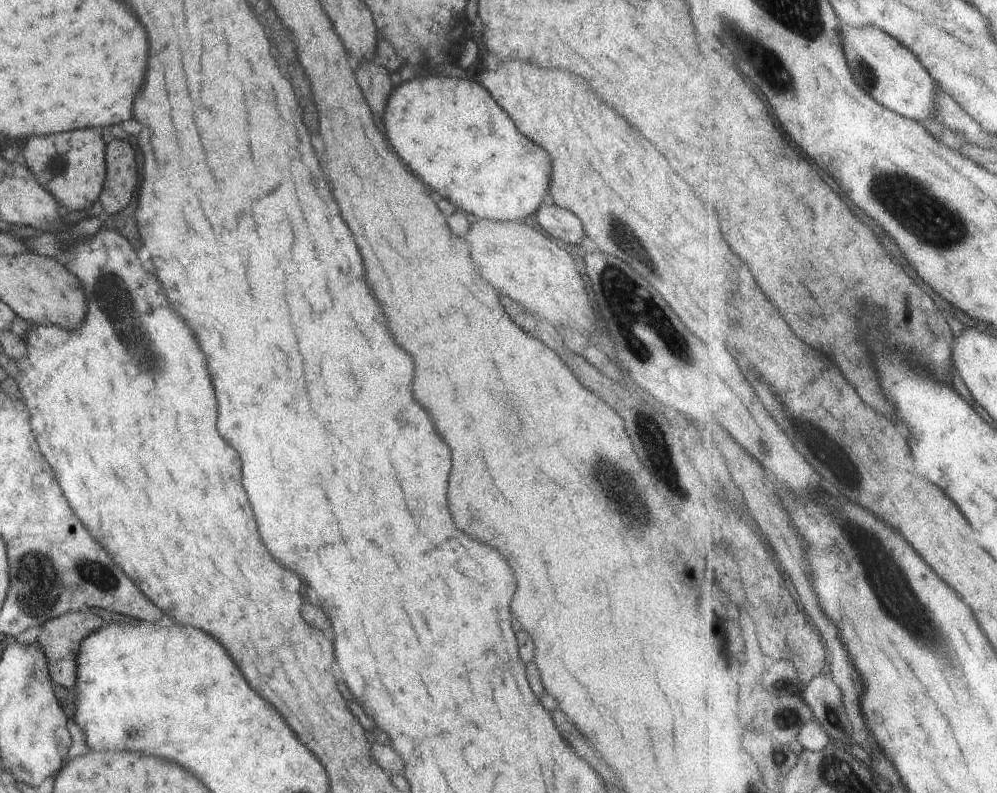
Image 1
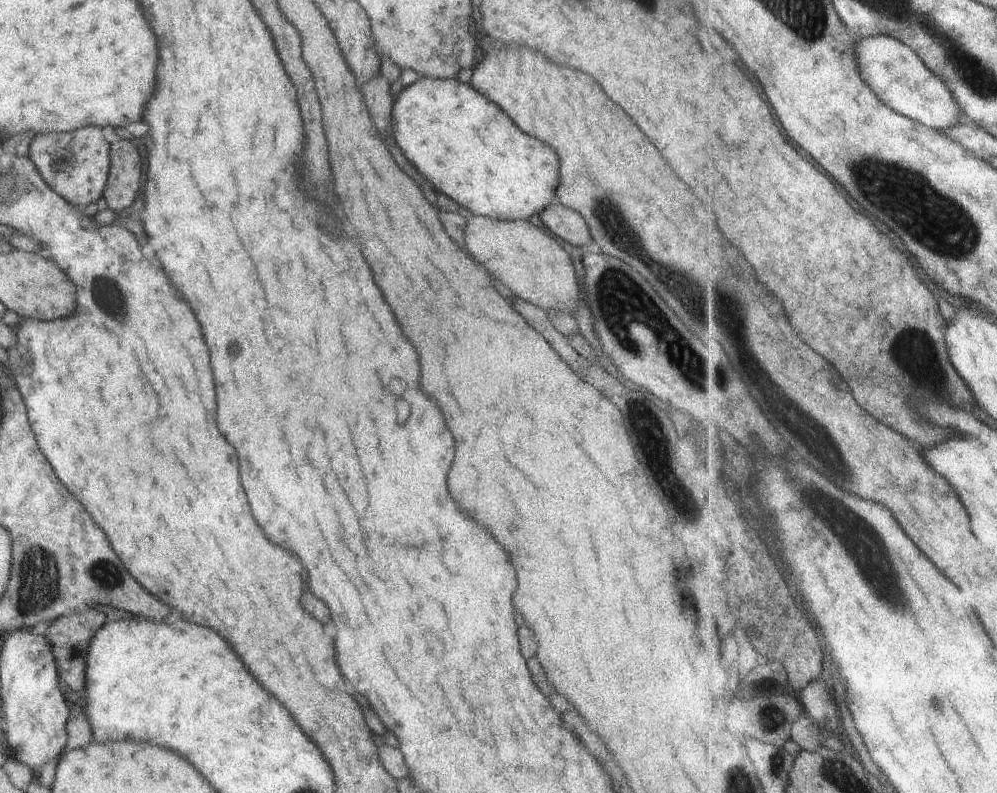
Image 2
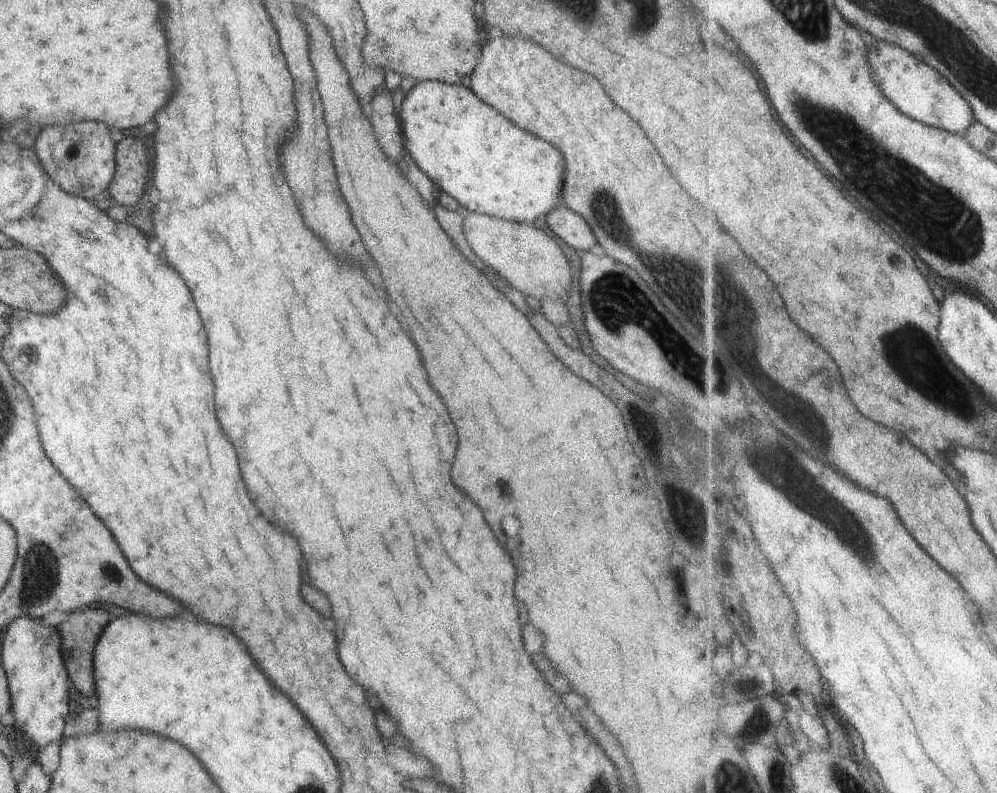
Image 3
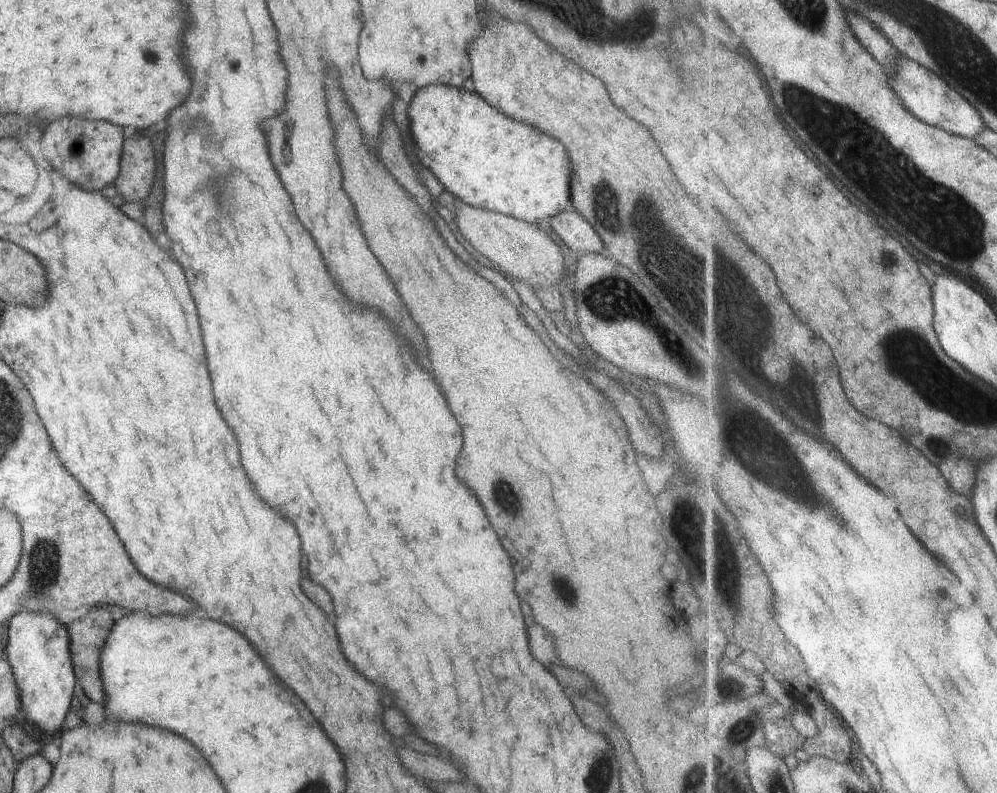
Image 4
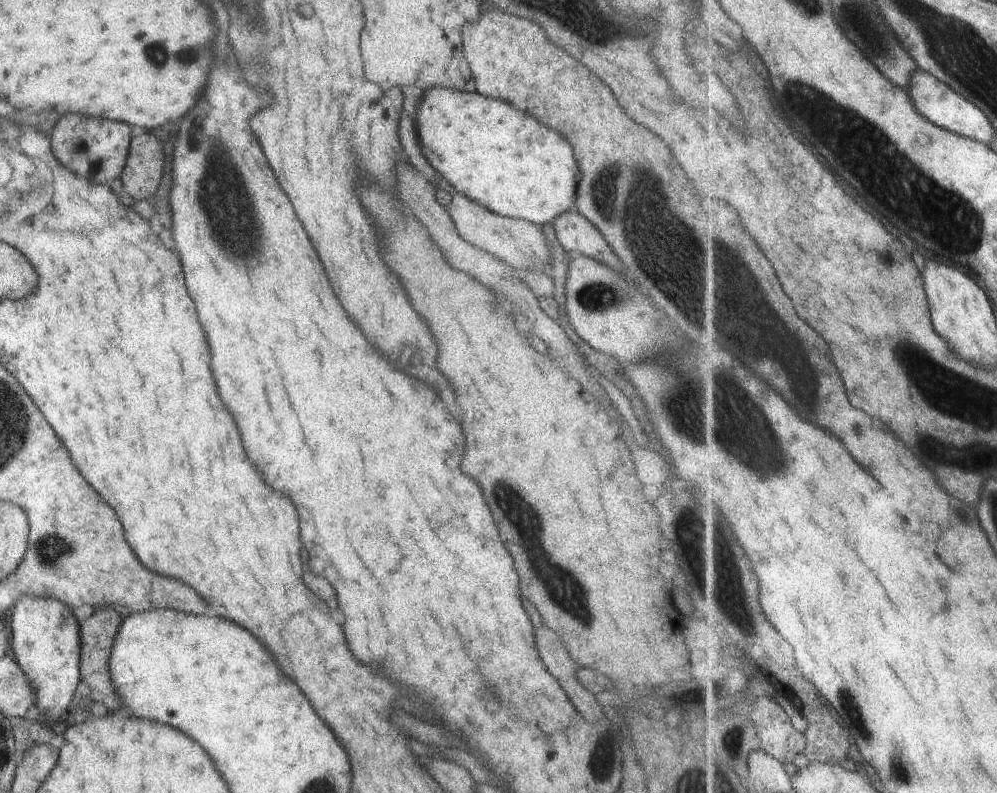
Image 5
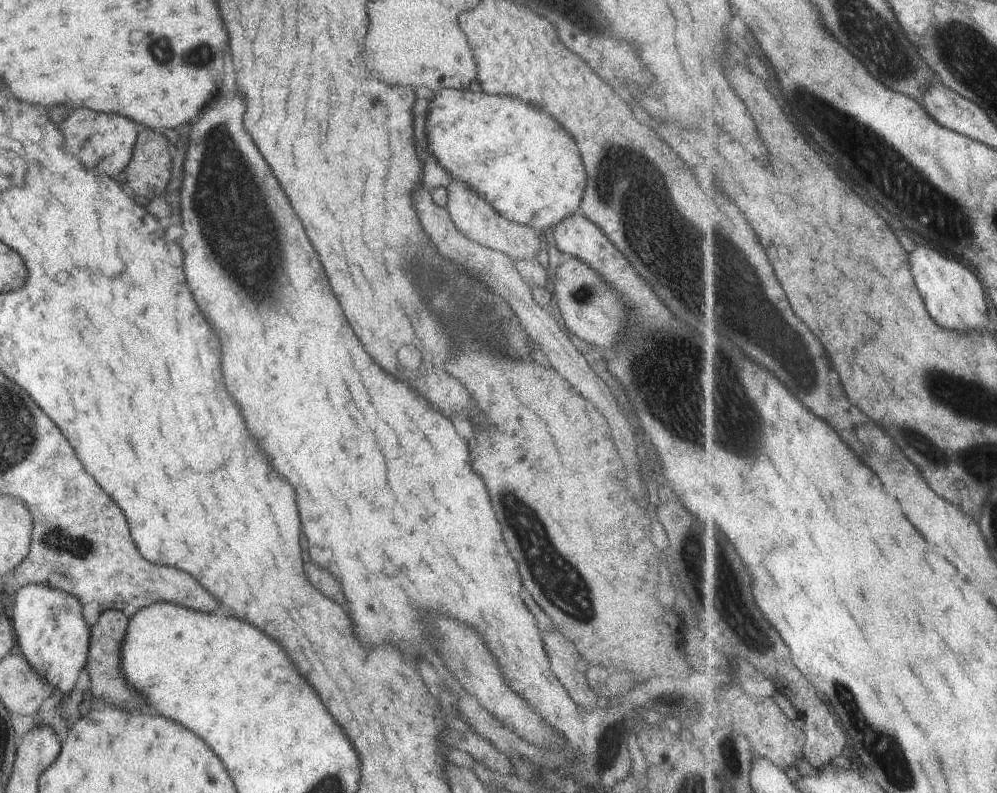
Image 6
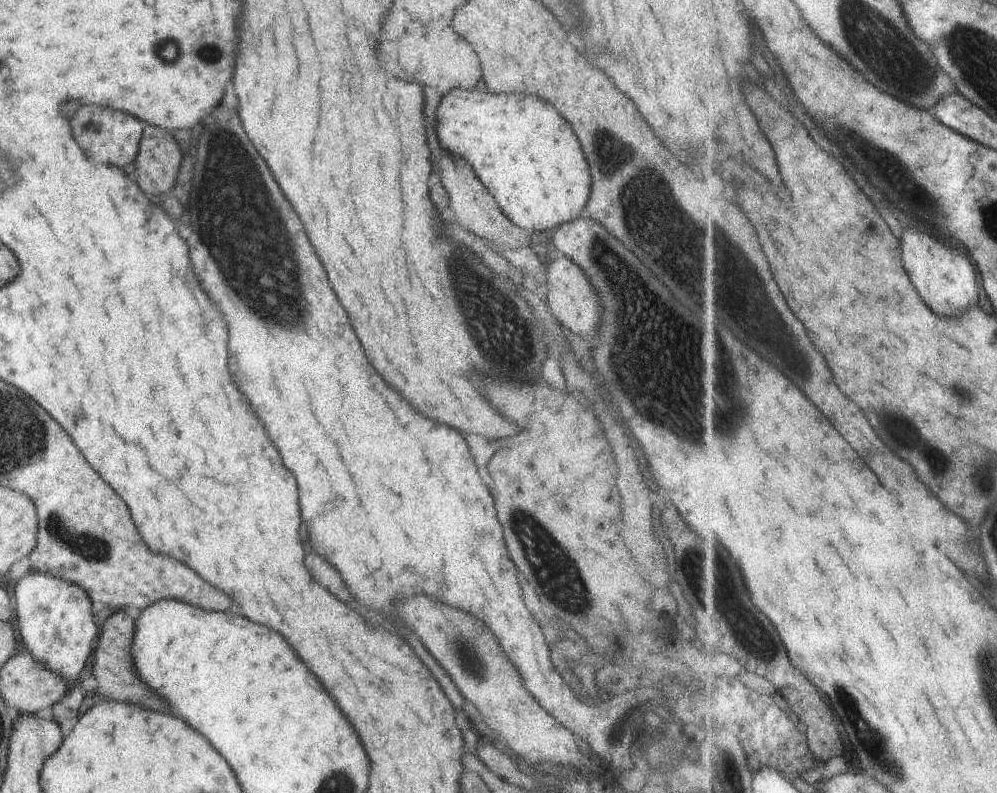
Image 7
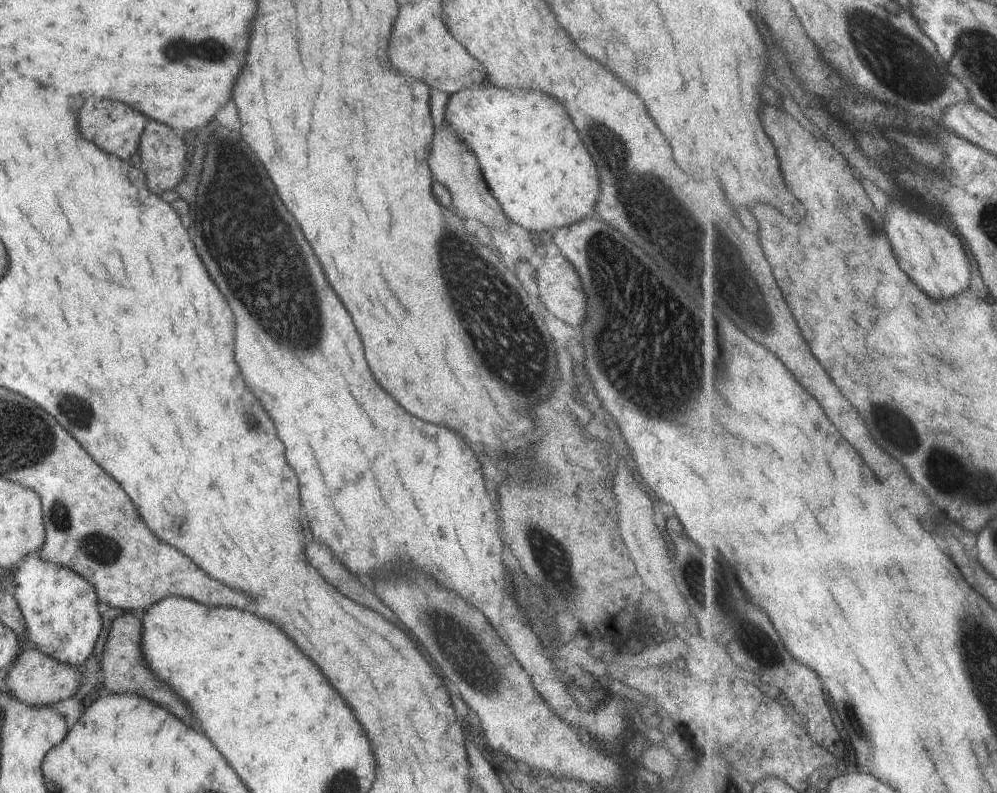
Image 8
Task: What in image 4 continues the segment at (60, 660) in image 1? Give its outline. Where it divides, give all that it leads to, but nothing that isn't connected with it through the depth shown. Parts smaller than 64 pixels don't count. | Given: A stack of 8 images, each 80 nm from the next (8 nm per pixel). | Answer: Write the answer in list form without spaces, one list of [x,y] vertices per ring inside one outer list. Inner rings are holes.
[[[110,607],[91,608],[85,615],[68,623],[65,627],[69,634],[69,651],[73,664],[74,674],[80,686],[84,689],[85,695],[99,705],[105,704],[105,692],[101,681],[100,653],[105,638],[117,618],[114,617]]]

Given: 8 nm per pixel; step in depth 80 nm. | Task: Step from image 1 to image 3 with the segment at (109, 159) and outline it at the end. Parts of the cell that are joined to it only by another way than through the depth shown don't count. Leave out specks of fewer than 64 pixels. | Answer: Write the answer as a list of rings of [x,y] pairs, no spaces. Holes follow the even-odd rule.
[[[124,137],[115,144],[115,173],[108,192],[112,204],[132,208],[138,202],[138,194],[144,192],[148,180],[148,156],[146,148],[136,137]]]

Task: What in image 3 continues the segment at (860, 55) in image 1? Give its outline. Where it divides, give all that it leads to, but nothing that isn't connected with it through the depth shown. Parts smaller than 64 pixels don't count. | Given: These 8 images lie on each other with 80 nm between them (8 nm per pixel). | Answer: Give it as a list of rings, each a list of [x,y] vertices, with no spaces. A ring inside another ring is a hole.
[[[879,39],[873,47],[869,47],[869,63],[883,93],[906,116],[963,135],[978,121],[970,103],[958,92],[953,83],[939,70],[918,58],[918,55],[906,50],[906,47]]]

